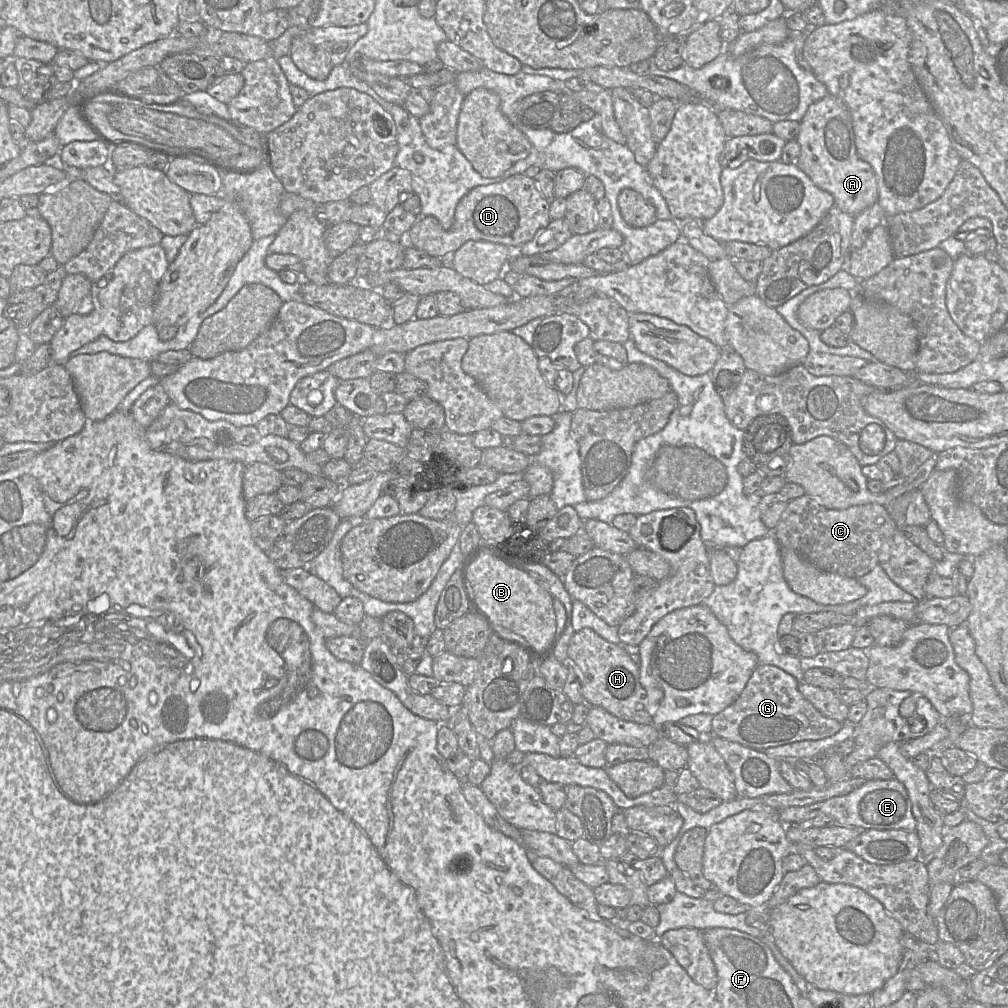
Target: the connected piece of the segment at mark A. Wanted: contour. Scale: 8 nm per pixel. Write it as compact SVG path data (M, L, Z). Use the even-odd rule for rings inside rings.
M827 94L812 103L799 125L796 141L800 155L795 164L818 188L833 196L834 205L855 217L878 201L876 175L857 154L852 117L841 99Z

